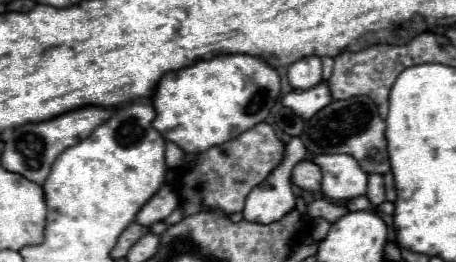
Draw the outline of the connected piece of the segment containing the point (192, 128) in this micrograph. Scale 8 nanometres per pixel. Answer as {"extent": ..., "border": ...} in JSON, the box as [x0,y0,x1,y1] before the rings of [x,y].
{"extent":[152,55,280,153],"border":[[[218,55],[208,61],[198,61],[192,67],[180,69],[176,73],[164,75],[164,79],[158,83],[158,89],[152,101],[158,113],[154,119],[154,129],[158,129],[162,137],[166,137],[166,141],[176,143],[184,153],[202,153],[262,123],[268,117],[274,103],[278,101],[278,97],[280,97],[280,75],[262,57]]]}

